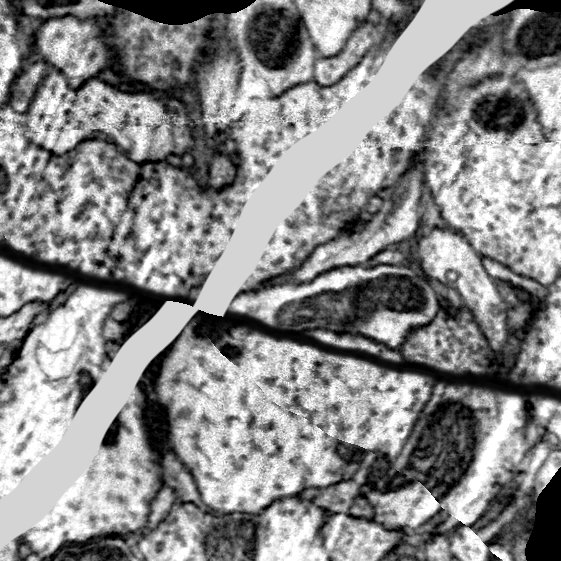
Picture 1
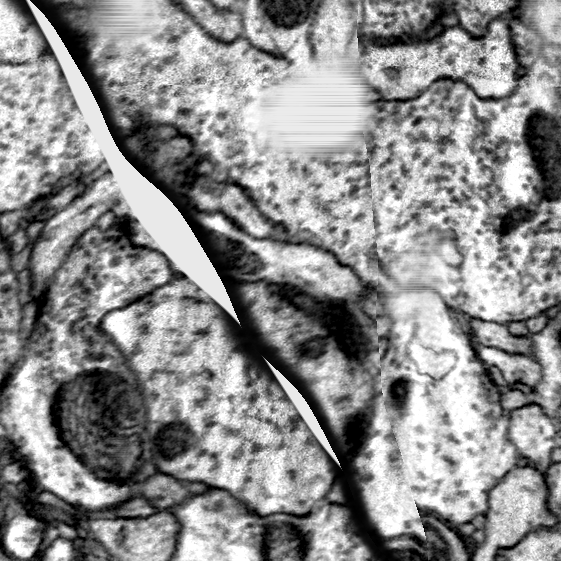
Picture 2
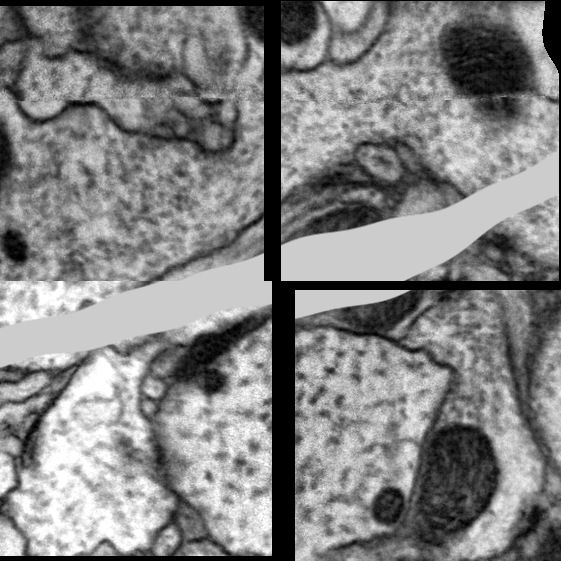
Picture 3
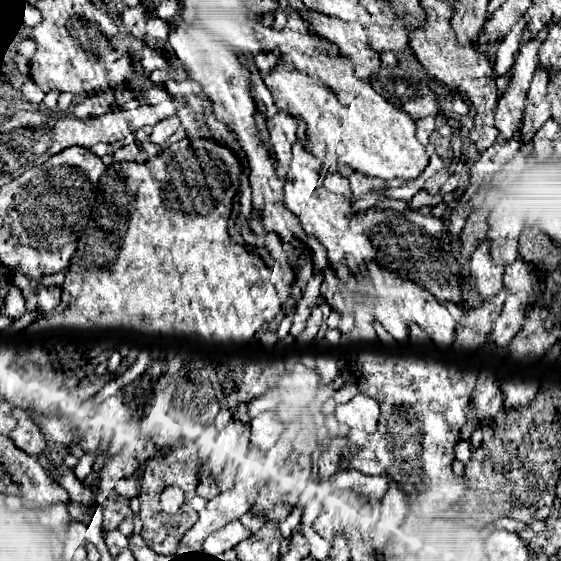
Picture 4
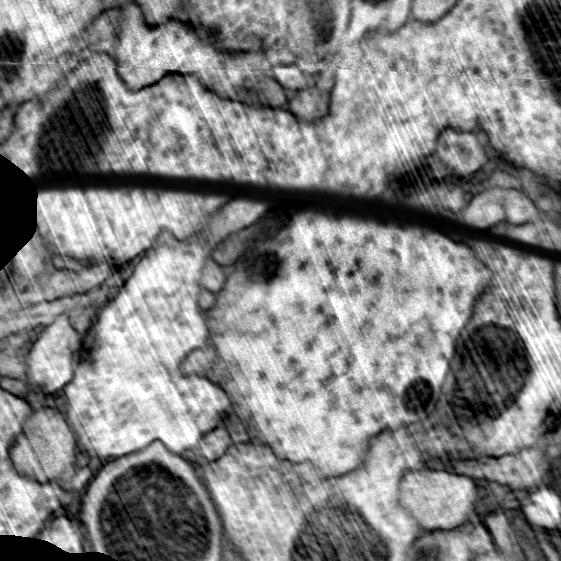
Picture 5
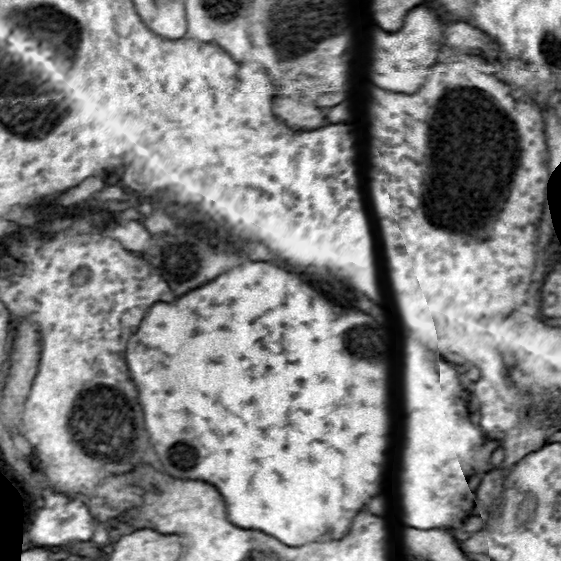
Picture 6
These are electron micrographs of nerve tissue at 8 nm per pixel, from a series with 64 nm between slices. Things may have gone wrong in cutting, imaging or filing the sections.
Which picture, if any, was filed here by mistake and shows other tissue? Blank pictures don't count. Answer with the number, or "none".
4

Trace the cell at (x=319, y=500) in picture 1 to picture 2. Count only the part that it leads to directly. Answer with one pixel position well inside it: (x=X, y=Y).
(x=164, y=493)

